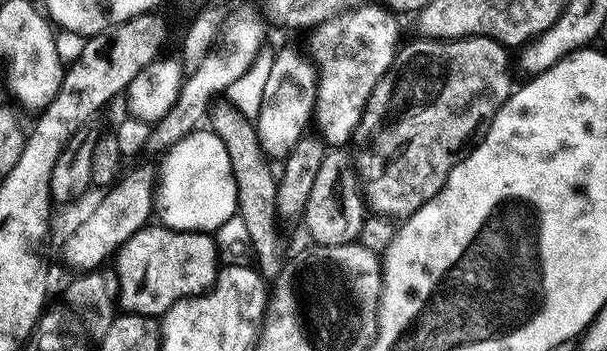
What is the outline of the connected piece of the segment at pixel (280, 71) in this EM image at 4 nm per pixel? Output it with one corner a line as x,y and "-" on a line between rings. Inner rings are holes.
281,48
272,53
271,71
263,85
263,102
255,117
260,148
274,161
282,161
305,134
317,106
317,65
297,48

